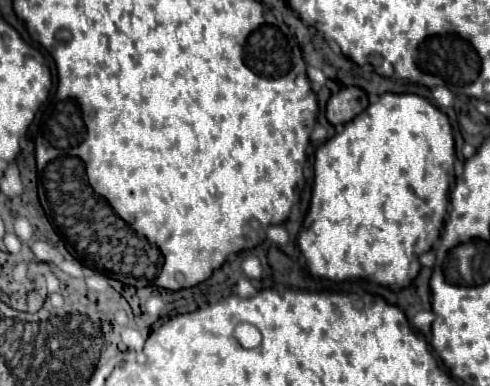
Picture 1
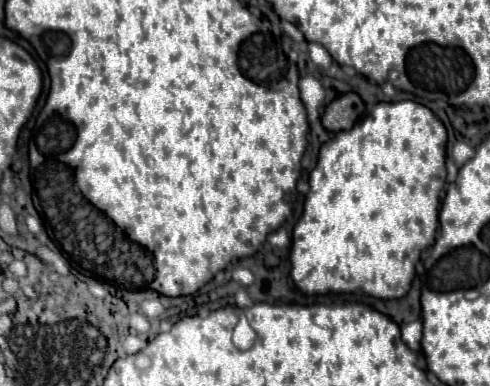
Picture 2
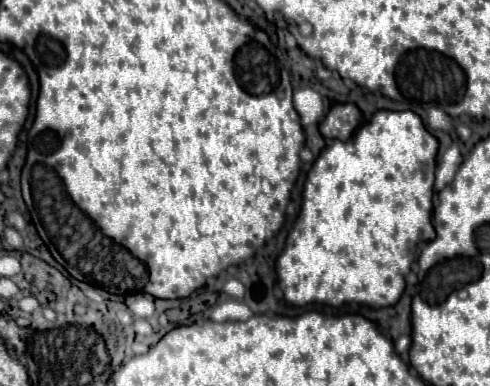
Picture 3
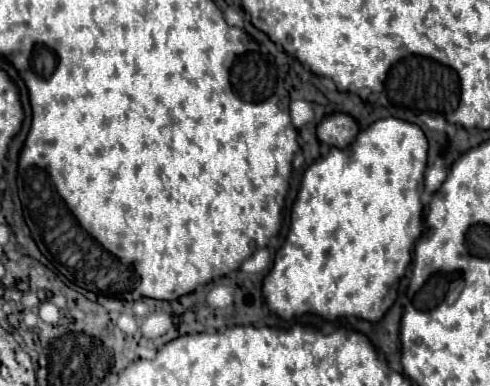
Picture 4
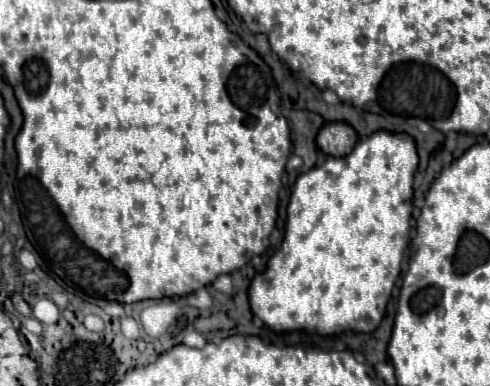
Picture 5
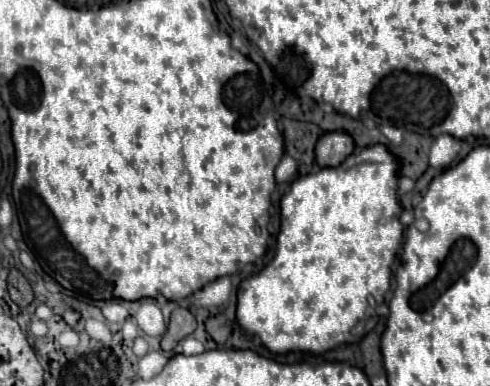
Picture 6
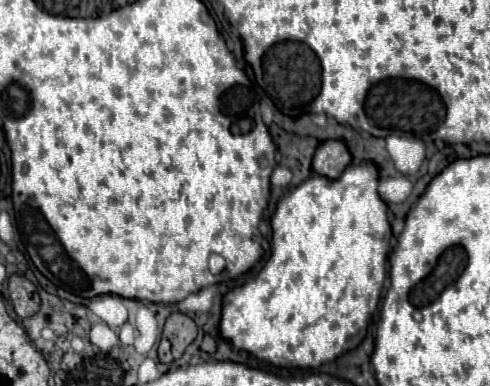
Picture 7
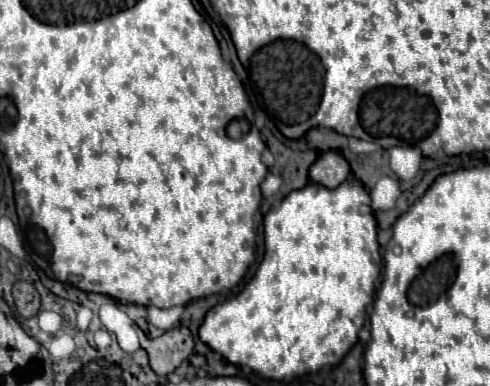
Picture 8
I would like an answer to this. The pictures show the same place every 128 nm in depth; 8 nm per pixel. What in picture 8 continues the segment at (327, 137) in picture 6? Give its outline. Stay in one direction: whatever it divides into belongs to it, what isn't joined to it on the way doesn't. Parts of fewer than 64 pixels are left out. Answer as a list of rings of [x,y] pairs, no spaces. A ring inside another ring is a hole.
[[[334,150],[322,152],[320,158],[312,164],[310,168],[310,178],[316,184],[322,184],[326,188],[336,188],[342,182],[346,182],[350,176],[350,166],[348,162]]]

